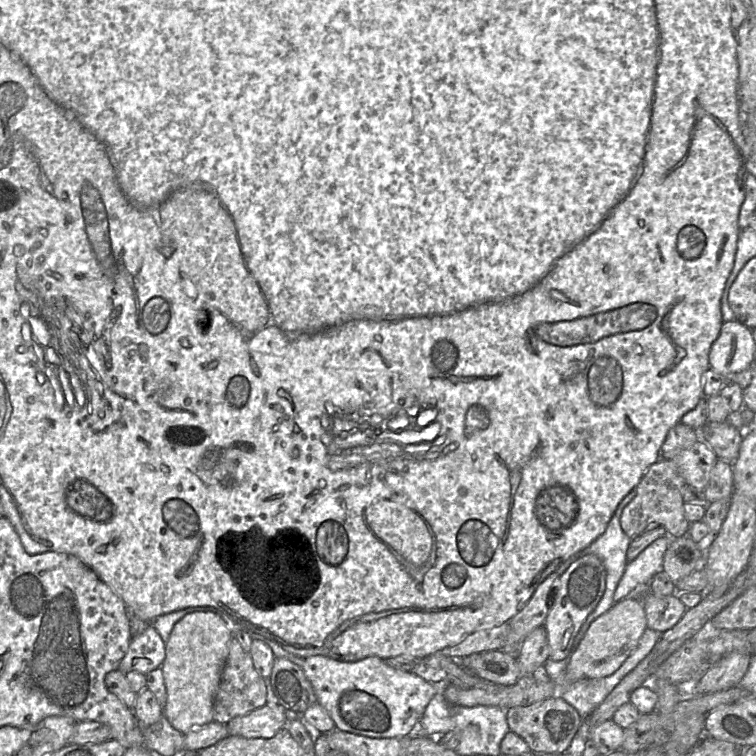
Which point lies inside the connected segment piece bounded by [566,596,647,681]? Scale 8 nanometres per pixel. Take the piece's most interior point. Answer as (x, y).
(612, 637)

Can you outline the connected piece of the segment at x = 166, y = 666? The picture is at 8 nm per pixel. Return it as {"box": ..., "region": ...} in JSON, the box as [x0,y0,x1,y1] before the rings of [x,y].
{"box":[161,611,232,734],"region":[[[195,611],[175,623],[161,666],[167,692],[163,716],[182,734],[214,721],[214,699],[229,654],[232,632],[214,612]]]}

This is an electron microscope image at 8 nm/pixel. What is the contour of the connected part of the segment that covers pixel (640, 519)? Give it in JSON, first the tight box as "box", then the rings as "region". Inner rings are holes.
{"box":[620,459,691,539],"region":[[[658,459],[653,463],[636,486],[636,495],[624,508],[620,525],[631,539],[641,534],[650,524],[665,527],[671,538],[678,538],[688,533],[691,523],[685,516],[684,500],[681,488],[686,484],[672,460]]]}

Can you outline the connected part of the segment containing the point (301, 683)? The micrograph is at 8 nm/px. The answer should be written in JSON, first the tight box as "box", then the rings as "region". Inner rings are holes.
{"box":[269,658,317,716],"region":[[[276,658],[269,678],[273,692],[290,715],[302,716],[317,698],[303,669],[285,658]]]}

